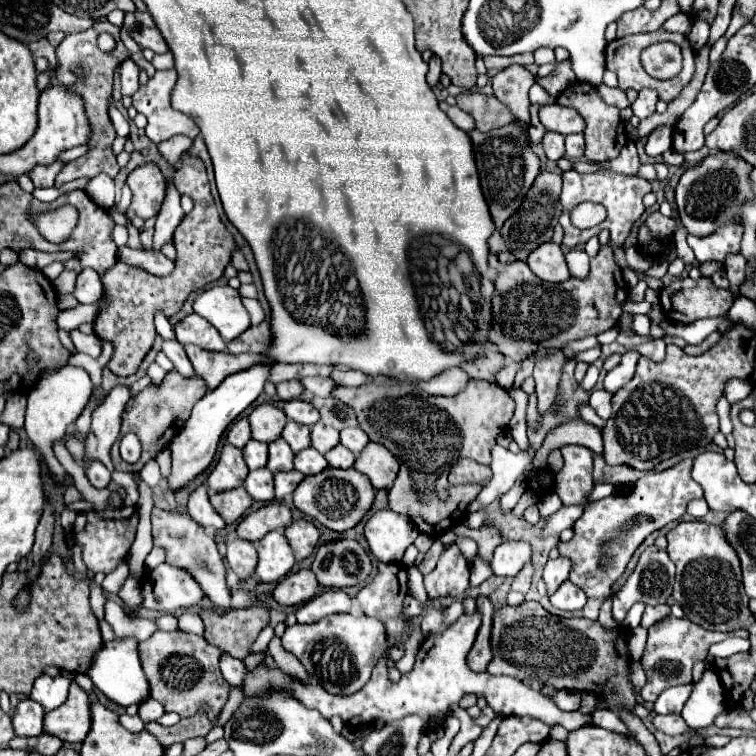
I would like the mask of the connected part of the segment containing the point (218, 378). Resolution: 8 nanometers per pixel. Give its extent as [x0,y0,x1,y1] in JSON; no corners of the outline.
[185,346,273,390]

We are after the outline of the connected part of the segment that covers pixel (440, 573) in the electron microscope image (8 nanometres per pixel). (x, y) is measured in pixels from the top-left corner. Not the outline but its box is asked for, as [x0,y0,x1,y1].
[425,544,469,598]

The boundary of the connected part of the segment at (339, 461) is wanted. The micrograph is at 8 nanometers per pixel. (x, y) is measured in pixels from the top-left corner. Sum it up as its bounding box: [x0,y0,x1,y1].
[325,444,355,468]

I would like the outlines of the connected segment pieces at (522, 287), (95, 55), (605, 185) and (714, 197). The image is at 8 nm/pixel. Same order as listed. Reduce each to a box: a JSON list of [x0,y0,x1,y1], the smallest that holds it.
[[487,246,629,362],[55,22,131,186],[561,170,652,250],[675,152,755,236]]

